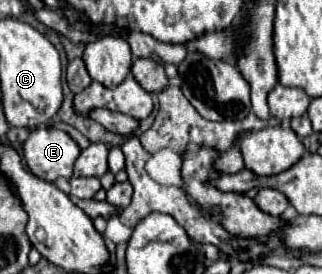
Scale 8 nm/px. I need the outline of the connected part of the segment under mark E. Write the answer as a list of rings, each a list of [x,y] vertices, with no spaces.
[[[37,127],[23,143],[27,167],[45,181],[57,177],[69,179],[73,175],[73,163],[79,157],[79,145],[61,129]]]

